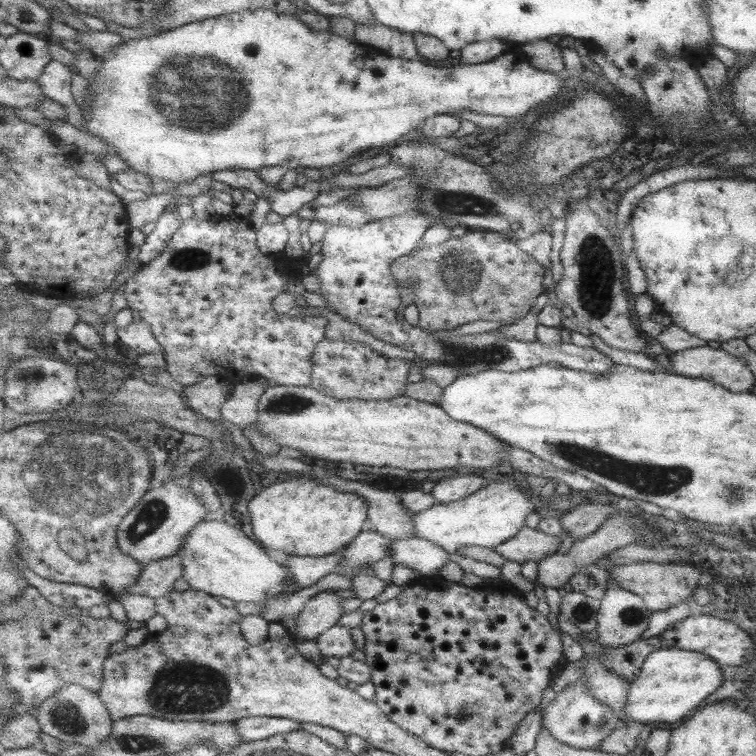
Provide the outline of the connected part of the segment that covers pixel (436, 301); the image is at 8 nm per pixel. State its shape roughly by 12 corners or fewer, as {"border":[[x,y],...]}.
{"border":[[488,229],[394,261],[420,326],[518,323],[546,267]]}

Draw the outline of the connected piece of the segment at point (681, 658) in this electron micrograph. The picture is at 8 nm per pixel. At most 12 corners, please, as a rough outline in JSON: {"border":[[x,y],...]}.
{"border":[[655,650],[629,685],[624,724],[692,714],[721,684],[708,655]]}

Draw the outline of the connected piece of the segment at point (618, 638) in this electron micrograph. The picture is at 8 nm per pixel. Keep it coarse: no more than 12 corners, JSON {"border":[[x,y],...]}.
{"border":[[608,577],[596,632],[606,648],[640,639],[652,611]]}

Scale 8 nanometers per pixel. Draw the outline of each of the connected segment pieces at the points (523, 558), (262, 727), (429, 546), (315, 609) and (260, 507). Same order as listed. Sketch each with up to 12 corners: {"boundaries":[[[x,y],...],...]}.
{"boundaries":[[[526,525],[496,550],[521,564],[540,563],[562,548],[554,536]],[[251,716],[236,720],[243,739],[266,740],[296,732],[291,718]],[[425,538],[393,539],[392,560],[440,575],[451,554]],[[330,589],[312,598],[297,618],[295,644],[316,640],[344,616]],[[308,476],[249,503],[255,538],[320,557],[365,531],[367,498]]]}

